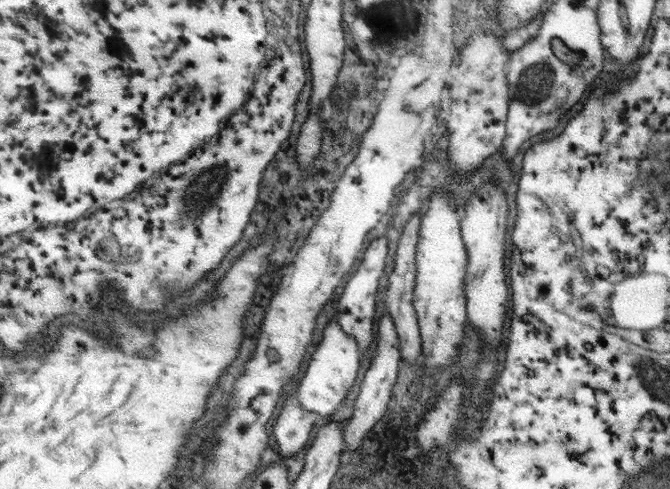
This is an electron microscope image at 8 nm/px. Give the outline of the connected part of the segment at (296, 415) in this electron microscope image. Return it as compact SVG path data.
M296 392L296 398L288 399L285 408L280 415L278 422L273 428L273 436L277 440L278 446L276 450L283 456L296 456L300 454L312 440L312 428L314 428L314 423L316 422L317 415L314 412L305 410L298 400L299 392Z

